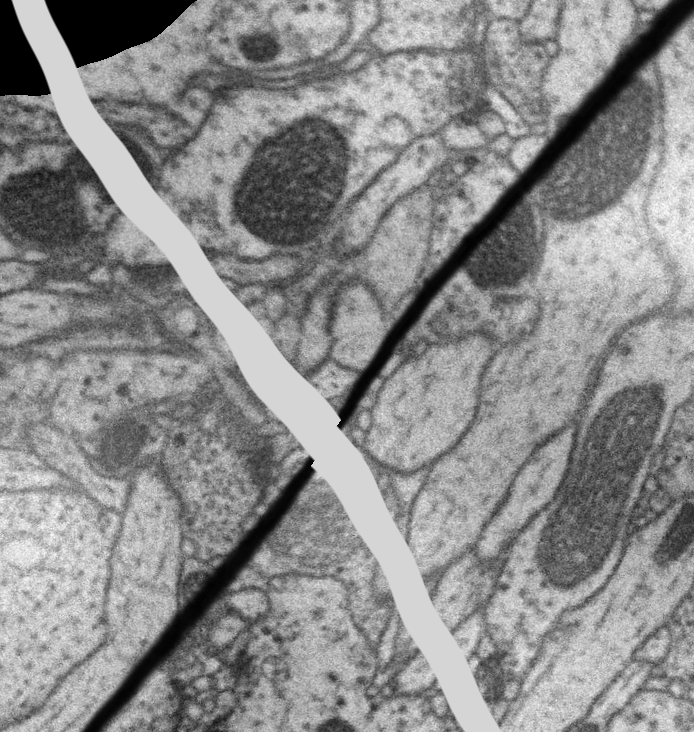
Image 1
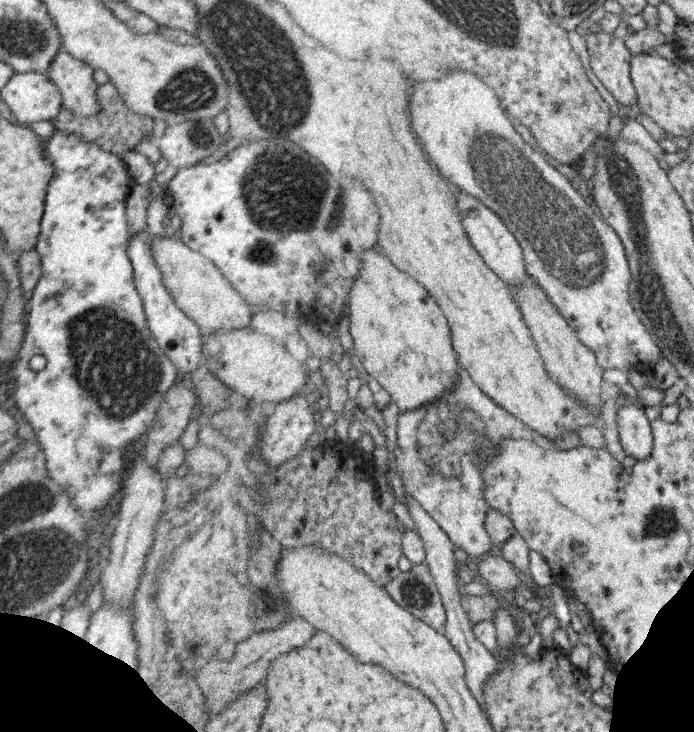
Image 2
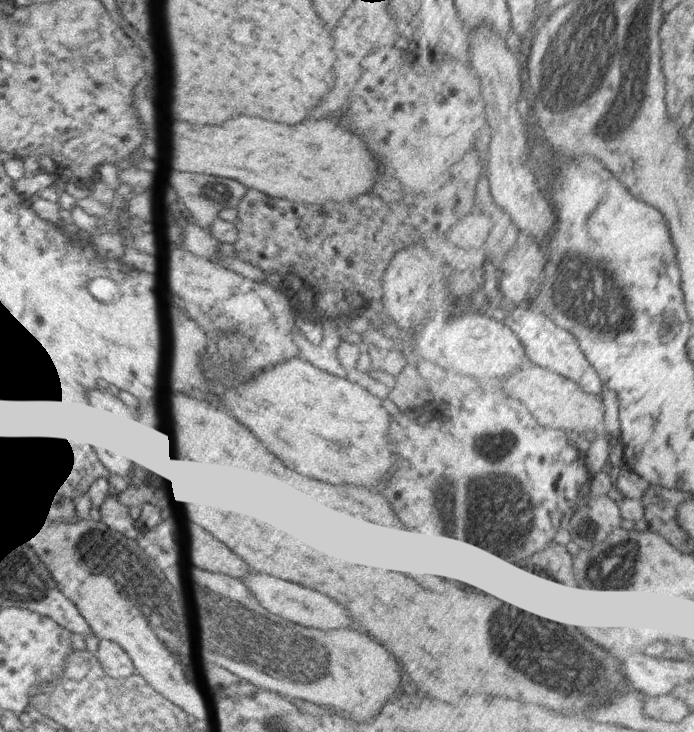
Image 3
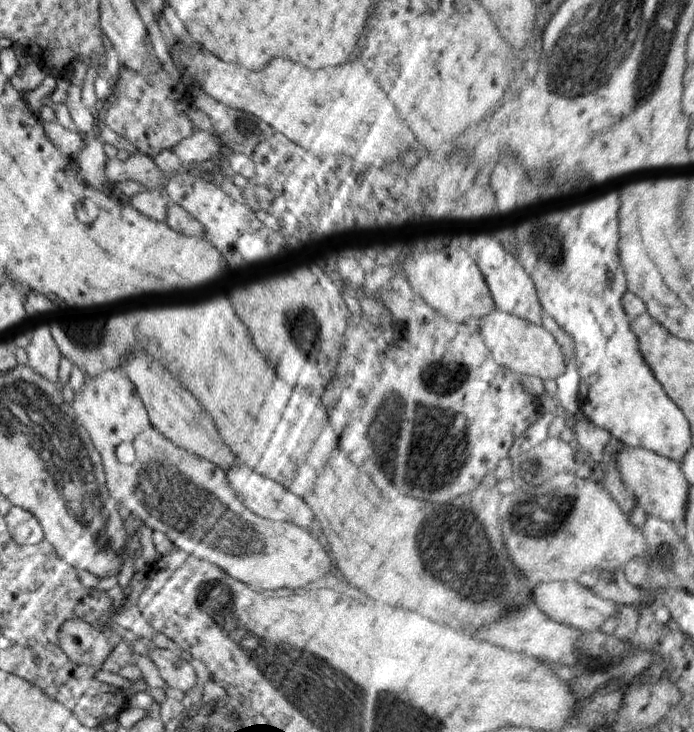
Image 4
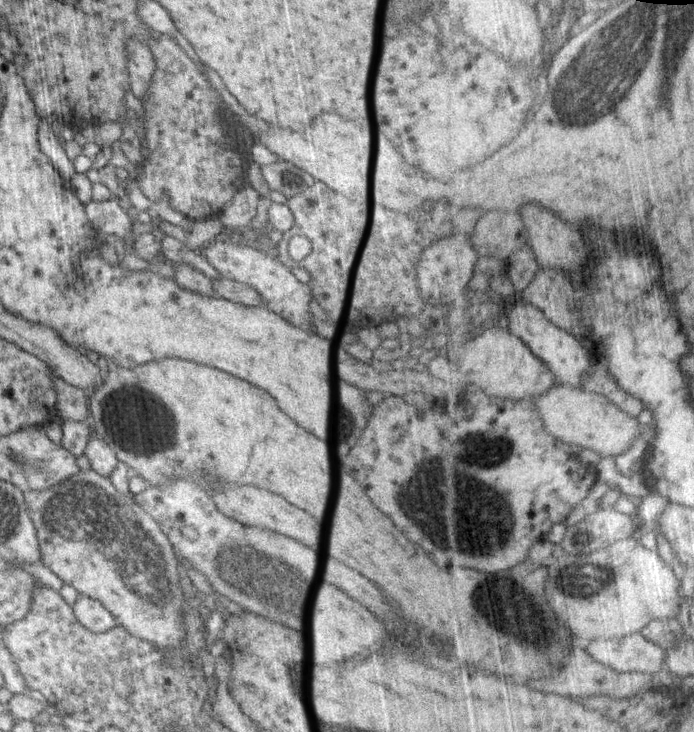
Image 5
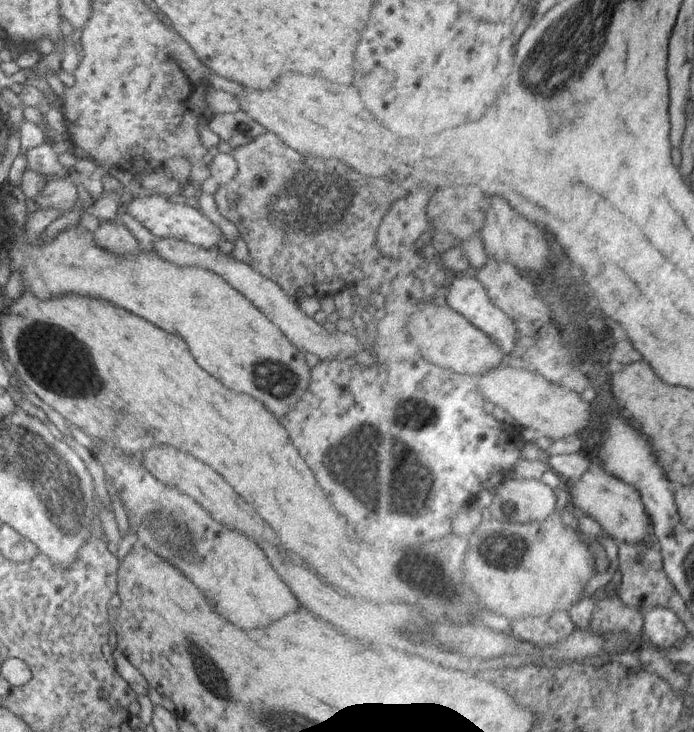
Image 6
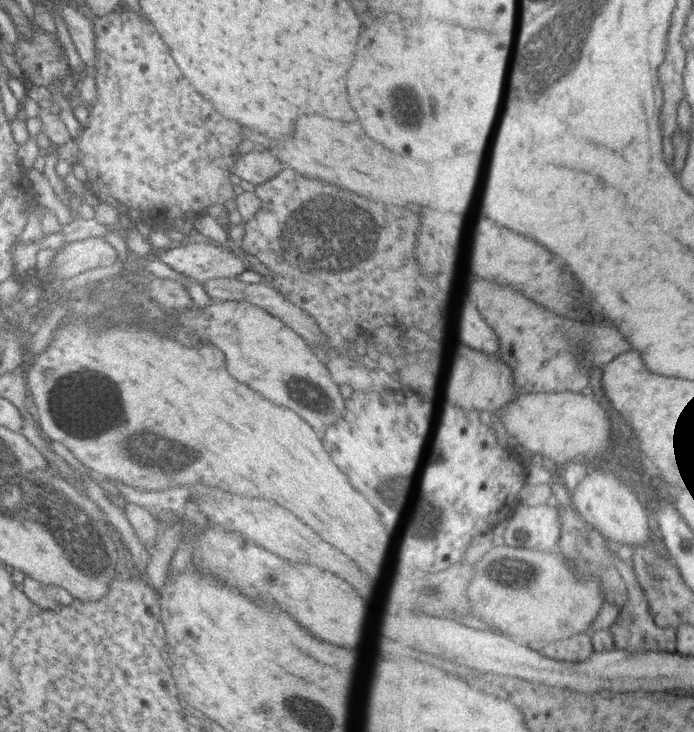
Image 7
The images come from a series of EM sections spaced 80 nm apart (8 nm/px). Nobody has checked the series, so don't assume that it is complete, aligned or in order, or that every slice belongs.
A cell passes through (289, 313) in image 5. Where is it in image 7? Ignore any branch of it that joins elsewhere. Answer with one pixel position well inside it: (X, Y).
(203, 261)

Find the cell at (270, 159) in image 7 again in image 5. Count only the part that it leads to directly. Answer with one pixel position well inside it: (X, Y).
(290, 181)

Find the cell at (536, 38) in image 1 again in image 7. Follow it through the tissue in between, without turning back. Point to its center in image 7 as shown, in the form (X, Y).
(612, 508)

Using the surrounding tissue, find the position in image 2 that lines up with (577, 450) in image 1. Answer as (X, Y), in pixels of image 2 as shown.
(495, 214)

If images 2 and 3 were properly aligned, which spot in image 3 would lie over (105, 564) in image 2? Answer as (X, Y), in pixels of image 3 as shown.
(520, 96)

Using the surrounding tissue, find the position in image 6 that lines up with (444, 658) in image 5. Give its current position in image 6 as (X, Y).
(369, 633)

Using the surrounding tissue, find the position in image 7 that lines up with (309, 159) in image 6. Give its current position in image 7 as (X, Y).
(323, 192)

